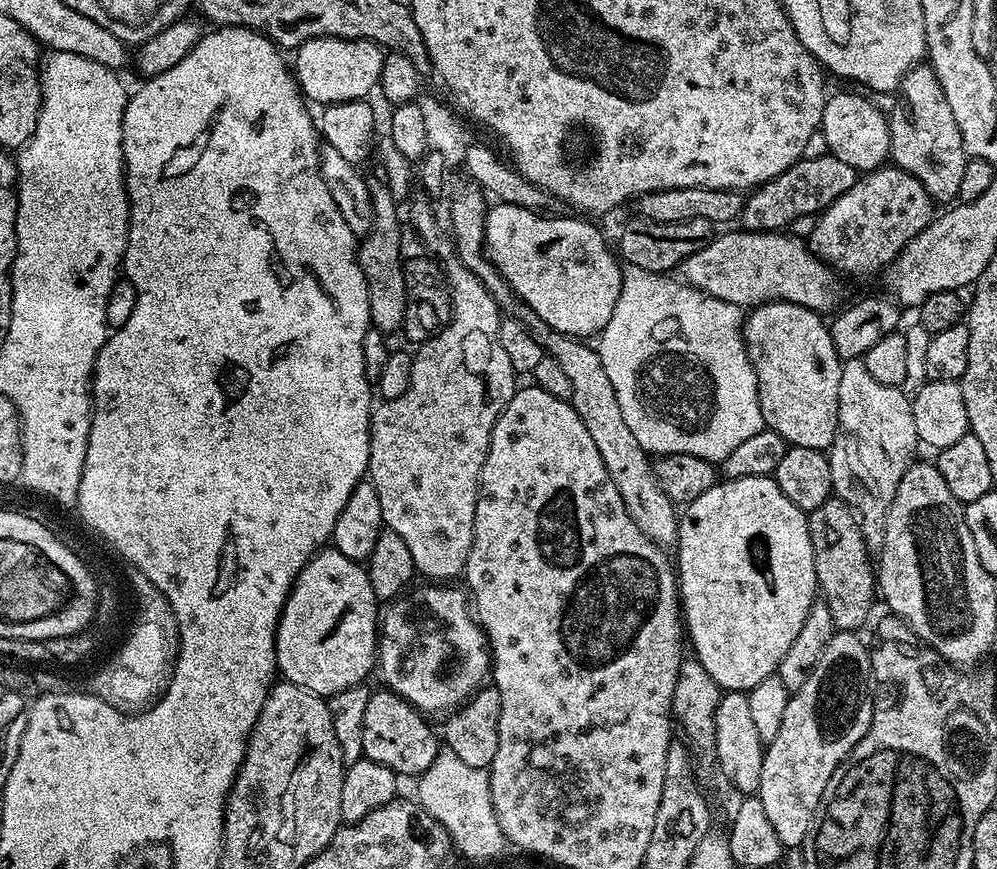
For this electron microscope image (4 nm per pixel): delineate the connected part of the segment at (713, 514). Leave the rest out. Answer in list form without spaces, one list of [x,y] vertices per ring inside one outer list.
[[[771,475],[740,477],[737,480],[721,479],[702,498],[694,498],[680,516],[680,539],[674,545],[674,567],[678,573],[680,585],[680,598],[682,601],[682,619],[686,625],[686,636],[690,641],[690,648],[694,651],[694,658],[714,678],[714,682],[724,692],[747,692],[762,678],[770,678],[776,675],[776,667],[782,662],[786,650],[798,638],[798,630],[802,630],[802,622],[806,622],[806,614],[810,614],[810,606],[817,603],[818,585],[816,583],[816,571],[814,570],[814,550],[810,542],[810,530],[808,518],[805,512],[778,487]]]

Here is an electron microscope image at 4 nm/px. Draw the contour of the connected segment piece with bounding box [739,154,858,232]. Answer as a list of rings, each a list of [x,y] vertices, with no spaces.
[[[831,154],[822,158],[800,159],[790,166],[776,180],[761,184],[747,197],[740,212],[739,223],[749,232],[778,232],[786,230],[798,218],[816,216],[831,206],[839,196],[846,194],[858,178],[854,166],[842,162]]]

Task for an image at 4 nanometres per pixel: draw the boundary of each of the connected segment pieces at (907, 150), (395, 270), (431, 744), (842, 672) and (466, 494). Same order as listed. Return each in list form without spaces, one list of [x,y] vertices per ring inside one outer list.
[[[921,62],[911,68],[902,78],[899,96],[900,109],[891,113],[888,122],[891,163],[906,174],[918,178],[918,182],[926,186],[933,201],[955,201],[960,195],[958,185],[962,182],[962,170],[970,157],[964,151],[958,122],[954,122],[954,113],[946,103],[946,94],[942,94],[942,86],[932,65]]]
[[[371,179],[368,189],[372,202],[372,226],[357,247],[357,260],[367,282],[367,300],[370,302],[371,316],[369,323],[382,333],[397,333],[403,327],[408,301],[403,267],[402,232],[398,216],[399,205],[383,179]]]
[[[373,691],[369,695],[366,702],[366,714],[362,717],[364,756],[374,762],[382,762],[382,766],[386,766],[397,776],[418,775],[427,770],[442,751],[437,729],[435,732],[424,721],[427,719],[396,692],[381,691]]]
[[[838,630],[832,635],[810,678],[806,678],[798,691],[789,695],[786,714],[782,714],[782,726],[778,726],[778,734],[767,741],[758,795],[762,810],[766,810],[766,818],[770,818],[770,826],[774,826],[776,839],[783,847],[785,844],[788,848],[799,849],[808,839],[808,834],[812,831],[812,820],[816,817],[816,807],[822,798],[822,790],[826,790],[826,782],[830,782],[830,774],[834,774],[834,770],[852,753],[852,747],[868,733],[868,728],[872,725],[874,696],[866,683],[872,674],[872,658],[869,645],[864,645],[856,636],[859,635],[852,630]]]
[[[424,200],[413,202],[412,224],[424,235],[427,251],[442,265],[448,290],[452,293],[452,317],[437,336],[430,337],[415,349],[406,394],[375,405],[367,475],[374,490],[378,490],[385,529],[406,542],[417,573],[421,577],[429,576],[428,580],[432,582],[448,582],[452,580],[451,576],[459,577],[463,573],[468,561],[474,538],[476,497],[480,494],[480,471],[486,462],[494,426],[516,393],[518,373],[500,341],[502,310],[484,283],[460,263],[451,235],[439,236],[440,224],[427,204],[429,201]]]

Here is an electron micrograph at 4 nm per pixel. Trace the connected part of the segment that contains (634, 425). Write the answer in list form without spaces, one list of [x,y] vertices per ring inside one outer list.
[[[624,264],[622,268],[624,281],[622,290],[618,294],[618,306],[614,306],[614,314],[610,314],[610,322],[606,322],[604,331],[599,333],[598,351],[602,358],[602,366],[606,366],[606,374],[614,385],[614,394],[618,394],[618,406],[622,409],[622,418],[626,418],[626,426],[638,438],[638,446],[642,446],[645,452],[659,458],[670,454],[694,454],[703,460],[721,462],[732,454],[742,442],[758,434],[766,428],[762,418],[762,410],[758,402],[758,382],[756,372],[748,357],[748,348],[744,345],[744,321],[745,313],[737,304],[722,302],[722,298],[714,298],[702,290],[692,288],[685,284],[683,279],[671,280],[671,275],[662,272],[642,270],[633,264]]]

